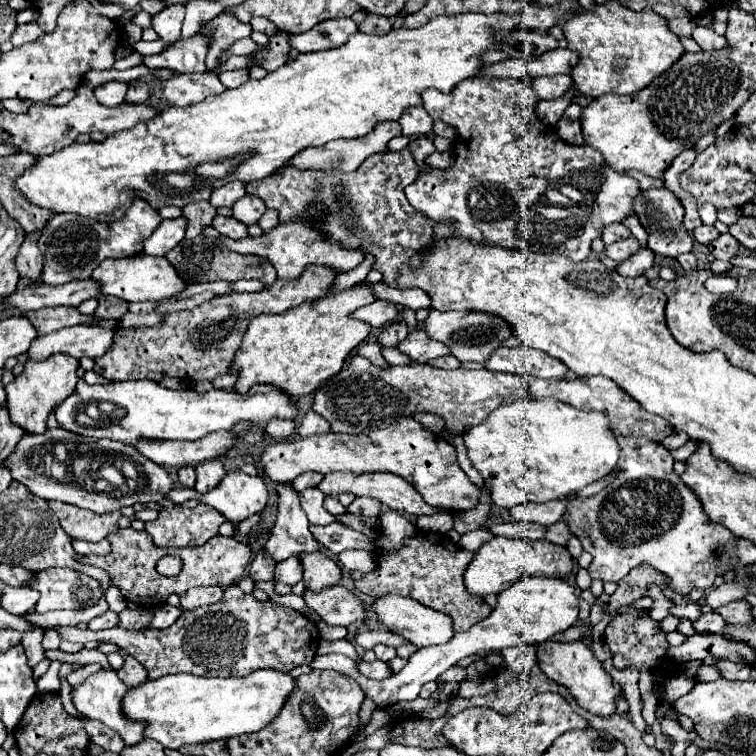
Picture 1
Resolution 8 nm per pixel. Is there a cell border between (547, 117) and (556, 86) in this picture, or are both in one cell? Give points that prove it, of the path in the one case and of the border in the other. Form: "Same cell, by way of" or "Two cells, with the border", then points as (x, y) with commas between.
Two cells, with the border (541, 100), (556, 100), (559, 98), (563, 98), (563, 96), (569, 91), (569, 88), (573, 84)

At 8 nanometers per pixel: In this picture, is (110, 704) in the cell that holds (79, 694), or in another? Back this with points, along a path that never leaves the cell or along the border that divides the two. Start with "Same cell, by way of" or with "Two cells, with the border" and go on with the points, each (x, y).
Same cell, by way of (100, 700)

